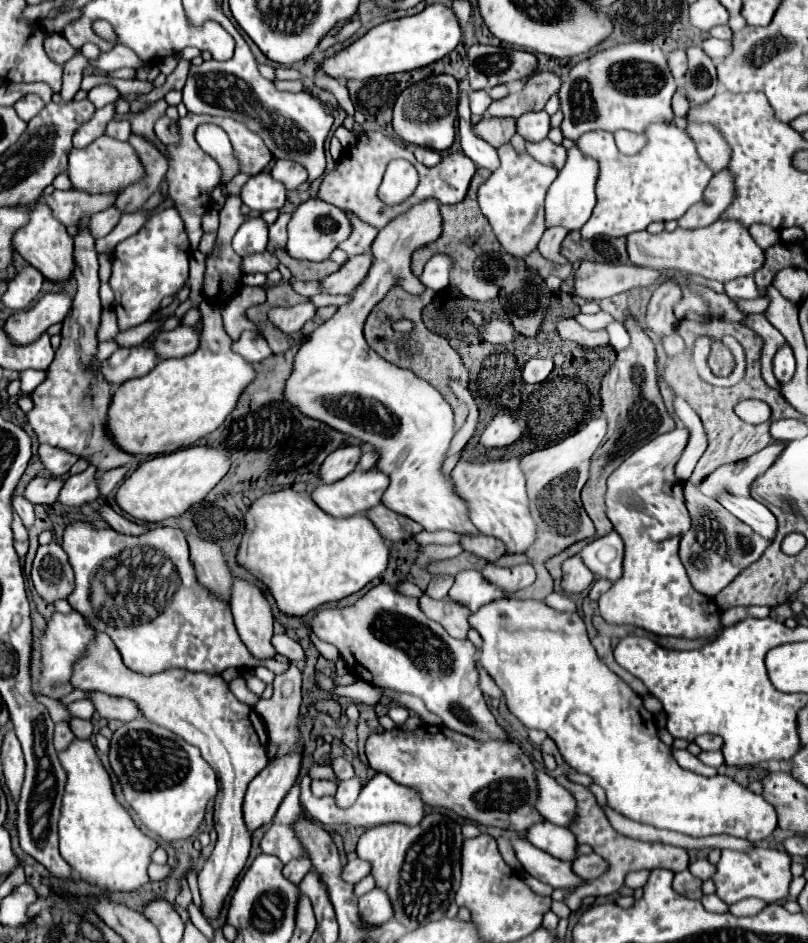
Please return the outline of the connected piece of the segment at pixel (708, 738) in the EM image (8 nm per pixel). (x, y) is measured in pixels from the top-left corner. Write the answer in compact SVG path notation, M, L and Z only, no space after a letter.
M712 734L698 736L694 742L696 742L702 750L720 750L723 745L723 739L720 736L712 736Z

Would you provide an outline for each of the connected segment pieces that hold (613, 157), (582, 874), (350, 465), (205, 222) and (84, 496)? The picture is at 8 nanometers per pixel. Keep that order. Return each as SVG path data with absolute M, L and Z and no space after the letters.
M650 124L644 130L644 136L648 138L648 144L634 156L626 156L622 154L616 144L614 144L614 136L610 132L604 130L594 130L588 132L584 136L580 136L576 140L576 146L586 154L598 160L600 164L600 176L596 182L596 208L590 216L590 220L582 226L582 238L592 238L592 236L628 236L632 232L638 230L646 230L648 224L652 222L668 222L668 220L678 220L680 216L686 214L686 210L692 204L698 204L702 200L704 188L712 178L712 170L708 168L708 164L700 162L700 156L696 152L696 144L694 140L688 136L686 130L676 128L674 124Z
M594 852L588 854L588 856L580 856L580 858L576 858L572 862L572 870L582 880L594 880L600 874L604 874L606 868L608 868L608 864L598 854L594 854Z
M344 446L344 448L338 448L336 452L332 452L320 468L322 482L326 482L326 484L338 482L344 476L348 476L352 470L356 470L360 456L362 456L360 446Z
M208 210L202 218L202 230L204 232L214 232L218 230L218 212L216 210Z
M88 466L84 472L70 476L60 490L58 502L64 506L76 506L76 508L80 508L88 502L94 502L98 498L98 488L94 482L96 474L98 474L98 470Z

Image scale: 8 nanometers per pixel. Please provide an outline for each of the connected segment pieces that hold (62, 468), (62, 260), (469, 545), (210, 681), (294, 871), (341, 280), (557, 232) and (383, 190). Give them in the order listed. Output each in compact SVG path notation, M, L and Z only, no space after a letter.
M40 444L38 454L40 454L40 460L42 460L44 468L54 478L66 476L70 472L70 468L78 462L78 456L72 456L70 452L60 450L60 448L54 448L50 444Z
M42 202L30 204L28 216L30 216L28 224L18 228L12 236L14 252L18 252L36 270L40 270L44 274L44 278L54 280L54 282L68 282L68 278L72 274L72 236L66 232L64 224L60 224L52 216L52 210Z
M482 534L480 536L472 536L472 538L464 536L462 538L462 546L464 546L464 550L468 550L468 552L480 556L480 558L486 558L490 562L494 562L500 556L506 554L506 546L504 546L502 540L492 538L492 536L482 536Z
M104 632L96 634L88 656L76 664L72 684L80 690L96 690L134 700L146 720L164 726L176 736L184 738L188 744L198 746L202 758L216 772L218 793L214 802L214 828L217 841L211 856L197 874L197 880L202 896L202 914L208 920L218 918L252 846L252 832L244 824L242 805L250 780L268 764L268 732L264 722L252 706L240 702L228 690L222 676L208 676L204 672L194 674L184 670L168 670L152 676L132 672L124 666L112 638Z
M302 856L302 858L296 858L296 860L290 860L286 866L284 866L284 876L288 880L292 880L294 884L300 884L302 878L312 870L312 864L310 864L310 858Z
M360 254L360 256L350 256L338 272L330 274L324 282L320 282L322 292L326 294L352 294L354 288L364 280L368 274L368 268L372 264L370 254Z
M552 226L552 228L546 228L542 238L540 238L540 244L538 244L538 250L544 258L552 260L552 262L566 262L562 256L558 256L558 250L560 250L560 244L564 240L564 236L568 234L566 228L560 228L560 226Z
M392 160L386 168L384 180L380 184L378 196L386 206L396 206L404 202L418 184L418 172L408 160Z

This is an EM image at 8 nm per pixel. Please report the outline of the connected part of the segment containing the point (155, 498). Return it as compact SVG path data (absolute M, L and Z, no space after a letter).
M188 446L182 450L176 450L172 454L162 454L156 456L144 464L140 464L132 476L128 476L122 486L116 492L116 504L134 520L142 522L160 522L172 516L182 516L186 510L190 510L194 504L202 502L208 492L230 472L232 460L228 460L228 452L220 452L216 448L206 448L206 446Z

